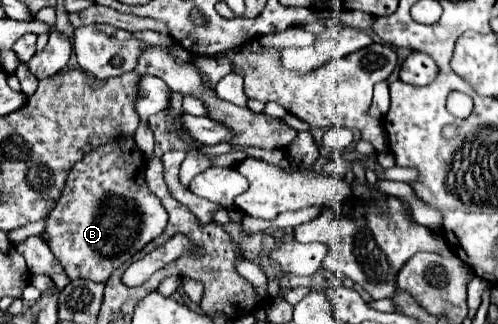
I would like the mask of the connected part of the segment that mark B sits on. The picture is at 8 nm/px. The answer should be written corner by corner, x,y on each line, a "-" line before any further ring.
115,138
95,148
93,152
85,154
83,160
79,160
71,168
65,188
55,208
51,210
51,216
47,218
47,230
45,230
49,234
51,252
63,264
71,280
83,278
83,280
107,284
113,270
117,270
127,260
131,260
133,254
137,254
141,248
145,248
151,240
161,236
161,232
165,230
169,216
161,200
153,196
153,192
149,192
145,184
145,168
147,162
133,138

